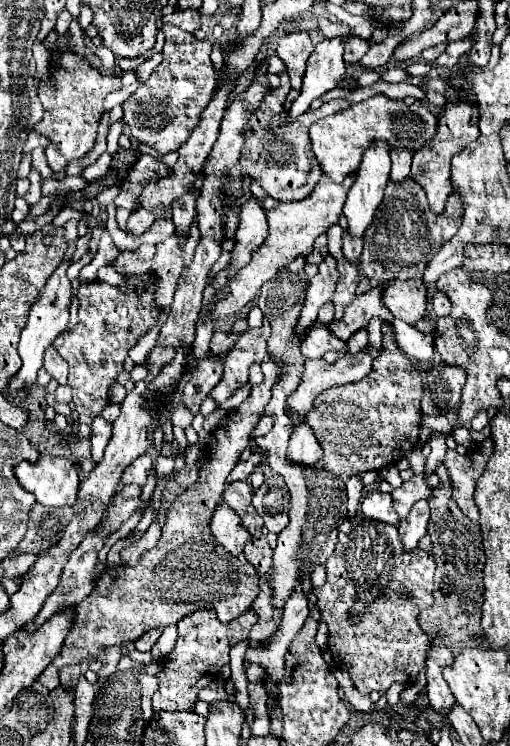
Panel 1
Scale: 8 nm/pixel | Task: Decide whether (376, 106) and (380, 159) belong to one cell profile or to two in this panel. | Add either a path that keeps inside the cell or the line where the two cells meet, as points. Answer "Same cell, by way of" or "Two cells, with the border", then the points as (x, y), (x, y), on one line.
Two cells, with the border (354, 174), (357, 173), (364, 152), (368, 149), (369, 143), (373, 142), (373, 139), (384, 139), (386, 142), (391, 143), (393, 149)

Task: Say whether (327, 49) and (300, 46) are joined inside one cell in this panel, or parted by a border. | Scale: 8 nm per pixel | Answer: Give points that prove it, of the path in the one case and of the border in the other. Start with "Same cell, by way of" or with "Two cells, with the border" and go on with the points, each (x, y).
Two cells, with the border (300, 90), (308, 58), (310, 57), (310, 54), (312, 54), (312, 52), (314, 51), (315, 47)

